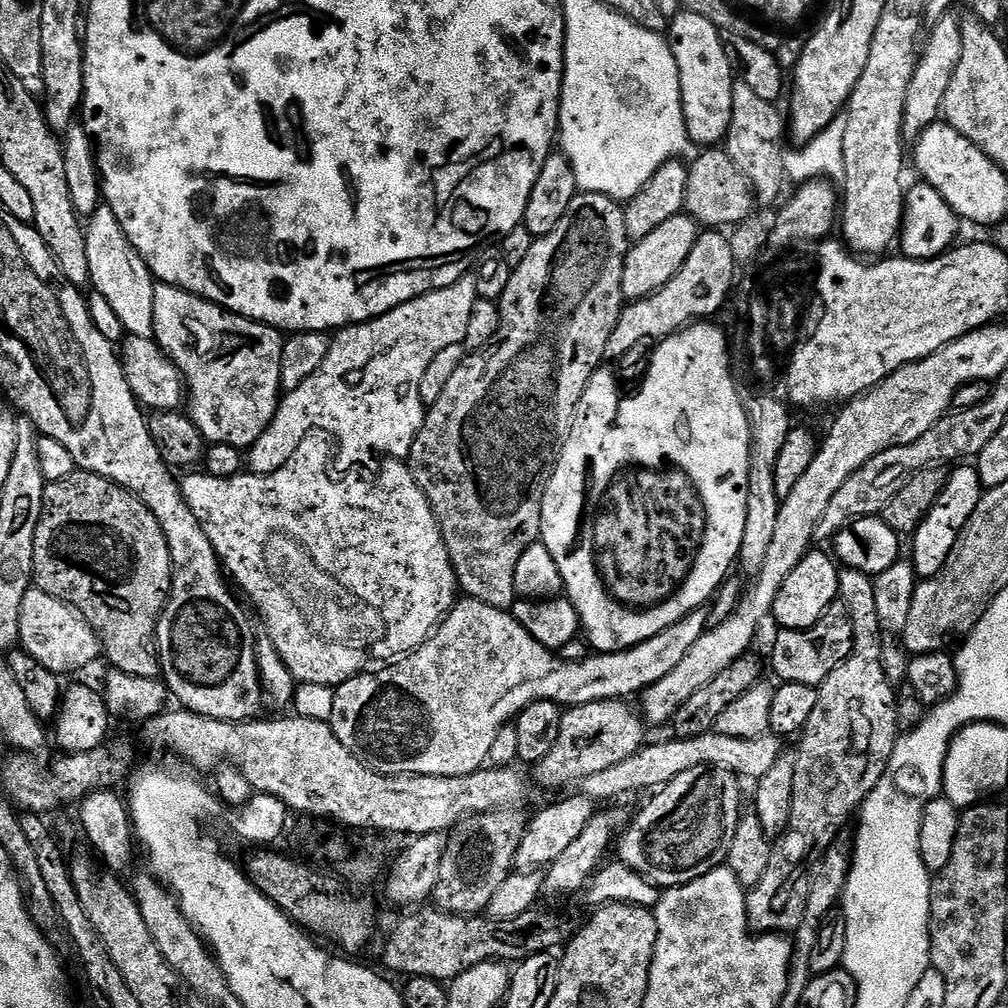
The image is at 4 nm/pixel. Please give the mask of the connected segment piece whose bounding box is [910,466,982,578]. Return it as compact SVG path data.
M956 466L948 472L948 484L929 510L928 517L920 523L920 528L914 533L914 539L911 541L913 544L910 563L916 569L917 577L936 576L942 566L946 566L946 558L950 558L950 550L954 550L958 534L962 534L966 522L970 522L970 514L974 514L981 495L982 485L975 467Z

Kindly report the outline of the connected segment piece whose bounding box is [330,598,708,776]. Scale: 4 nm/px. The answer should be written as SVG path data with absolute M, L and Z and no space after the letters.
M460 598L452 605L452 609L450 609L448 615L440 621L439 628L428 637L428 641L426 641L421 648L414 649L414 651L408 653L407 656L397 659L387 666L380 666L375 670L365 670L358 676L351 676L346 683L339 685L339 687L335 689L335 696L333 698L334 710L330 723L334 734L338 738L338 742L342 742L342 746L346 746L346 750L350 750L350 754L354 754L366 767L373 768L376 772L379 772L381 776L465 776L471 772L476 772L488 764L490 745L493 744L498 730L504 728L505 724L519 716L520 711L526 706L530 706L541 700L554 700L561 706L575 706L578 704L593 704L599 700L632 698L628 696L634 694L636 696L644 689L652 687L653 684L660 682L662 678L665 678L666 674L674 670L674 668L678 666L678 662L681 662L682 658L689 653L690 646L692 646L698 638L702 638L707 628L707 611L697 610L691 612L688 616L683 616L678 622L674 622L674 626L670 626L666 630L654 634L654 638L650 638L646 642L642 642L633 648L627 648L620 652L617 650L604 650L599 654L588 654L583 660L566 661L561 659L559 655L554 654L553 649L539 644L539 642L514 619L511 611L503 608L495 608L494 606L486 606L486 602Z

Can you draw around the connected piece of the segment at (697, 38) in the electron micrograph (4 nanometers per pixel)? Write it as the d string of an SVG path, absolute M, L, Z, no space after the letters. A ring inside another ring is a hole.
M682 10L677 16L671 17L666 39L674 54L674 62L678 62L680 101L689 141L699 146L719 145L730 130L734 106L734 73L730 58L726 58L723 35L714 22L702 18L702 14Z

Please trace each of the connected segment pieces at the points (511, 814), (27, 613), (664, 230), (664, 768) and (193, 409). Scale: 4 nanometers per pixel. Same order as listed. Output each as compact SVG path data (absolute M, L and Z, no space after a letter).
M497 808L495 812L467 816L447 833L438 882L431 894L435 907L455 916L479 916L487 910L494 894L498 894L498 886L512 875L516 851L527 830L529 817L516 811L520 810Z
M35 586L29 588L26 598L22 598L19 647L34 662L57 674L80 672L102 656L96 631L86 622L82 613Z
M681 214L670 218L670 222L662 222L662 226L654 230L654 234L635 241L629 247L622 270L622 290L625 301L641 300L643 296L654 294L659 288L666 286L666 282L670 282L670 278L678 274L686 258L690 258L694 246L700 240L701 231L701 225L697 224L691 216Z
M713 730L685 740L667 739L661 744L645 743L643 748L630 754L630 758L622 758L622 762L606 770L598 770L598 774L590 774L590 778L580 781L579 791L593 802L616 800L619 796L644 792L647 788L659 790L678 775L693 771L696 767L721 768L732 771L737 778L749 776L749 781L755 782L766 774L766 770L770 770L770 766L774 766L774 762L778 762L782 751L781 737L771 734L758 738L726 738L726 734Z
M157 283L152 336L184 375L186 408L205 441L250 449L270 426L281 401L285 337L280 329L237 316L184 288Z

